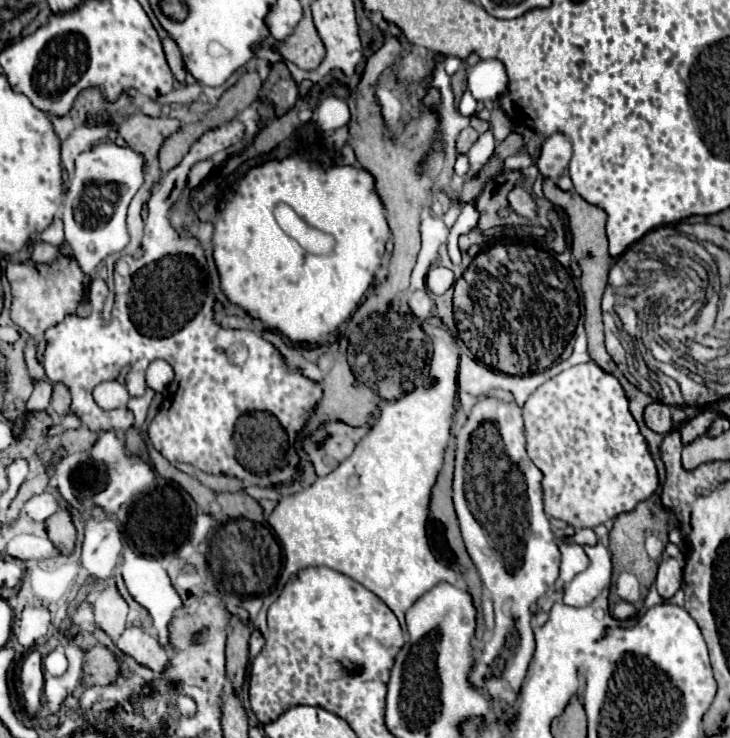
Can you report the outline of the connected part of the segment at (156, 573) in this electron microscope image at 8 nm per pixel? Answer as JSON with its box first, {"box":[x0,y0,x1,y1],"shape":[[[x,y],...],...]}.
{"box":[122,546,182,650],"shape":[[[126,546],[124,552],[122,552],[122,578],[124,578],[124,584],[128,588],[128,592],[132,594],[132,598],[148,610],[150,618],[152,618],[152,624],[156,628],[156,636],[158,636],[158,642],[162,648],[166,650],[172,650],[172,640],[170,640],[170,622],[174,618],[174,612],[182,608],[182,598],[178,596],[178,592],[174,590],[172,582],[170,582],[170,576],[168,572],[162,568],[160,560],[156,558],[142,558],[138,554],[138,550]]]}

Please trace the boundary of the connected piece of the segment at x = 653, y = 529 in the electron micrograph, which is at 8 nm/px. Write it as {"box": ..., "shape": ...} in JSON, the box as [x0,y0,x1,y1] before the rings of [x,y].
{"box":[610,484,678,598],"shape":[[[662,484],[658,488],[658,494],[652,494],[648,500],[640,502],[634,510],[630,512],[622,512],[620,516],[616,516],[614,520],[614,528],[610,530],[610,552],[612,552],[612,564],[614,564],[614,572],[612,572],[612,582],[616,580],[616,576],[622,572],[622,570],[628,570],[628,572],[634,572],[640,580],[640,588],[642,588],[642,598],[648,594],[648,588],[652,586],[652,582],[656,580],[656,570],[658,570],[658,560],[650,558],[646,554],[646,548],[644,548],[644,542],[648,536],[652,534],[664,534],[670,526],[678,526],[676,522],[676,514],[668,512],[660,500],[660,492],[662,492]]]}

